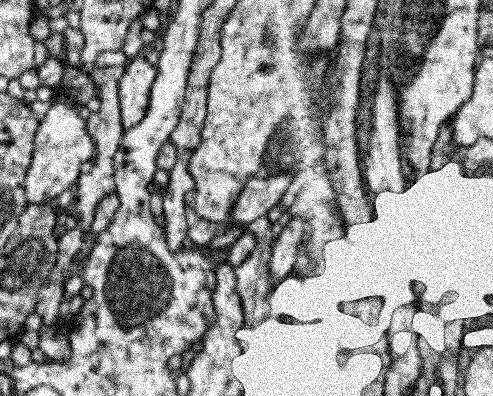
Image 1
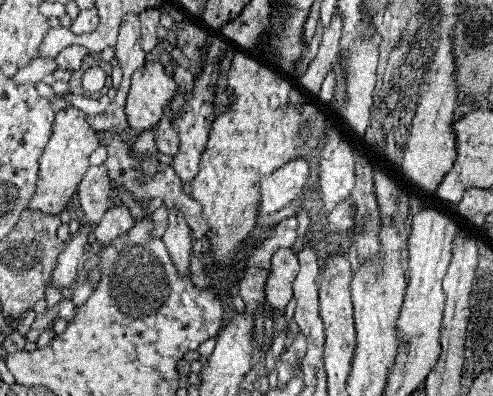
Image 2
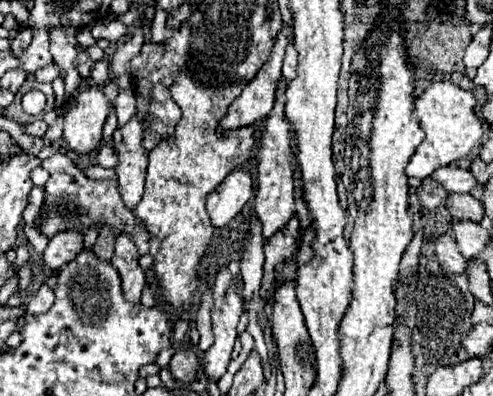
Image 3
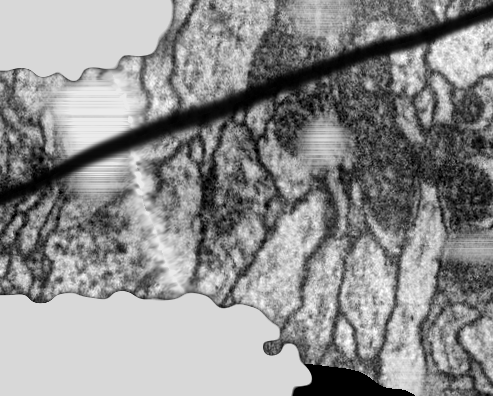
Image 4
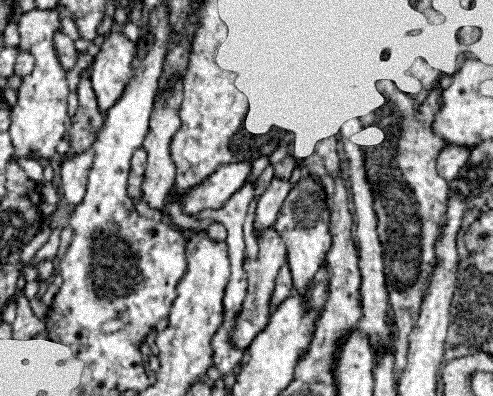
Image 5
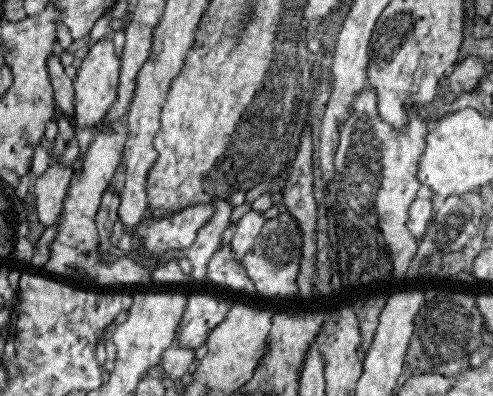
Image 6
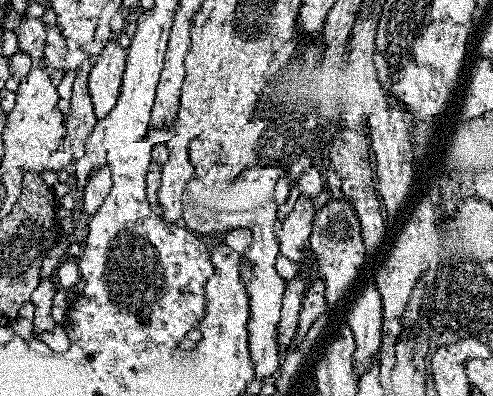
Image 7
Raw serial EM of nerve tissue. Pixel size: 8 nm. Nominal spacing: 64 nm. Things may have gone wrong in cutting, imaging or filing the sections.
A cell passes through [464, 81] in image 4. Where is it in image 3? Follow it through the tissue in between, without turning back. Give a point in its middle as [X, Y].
[448, 114]

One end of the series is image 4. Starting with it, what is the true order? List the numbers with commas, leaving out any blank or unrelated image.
4, 6, 5, 7, 1, 2, 3

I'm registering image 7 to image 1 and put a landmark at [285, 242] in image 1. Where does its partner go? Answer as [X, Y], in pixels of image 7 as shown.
[289, 235]

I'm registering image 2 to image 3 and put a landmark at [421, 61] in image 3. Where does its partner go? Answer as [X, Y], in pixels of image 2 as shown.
[454, 88]

